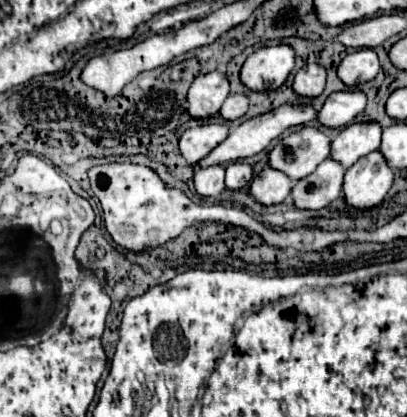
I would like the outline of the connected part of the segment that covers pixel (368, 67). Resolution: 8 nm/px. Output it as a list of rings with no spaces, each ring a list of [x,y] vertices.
[[[360,49],[342,59],[342,63],[338,65],[338,77],[348,87],[354,87],[374,79],[378,69],[380,69],[380,63],[376,53],[372,49]]]

